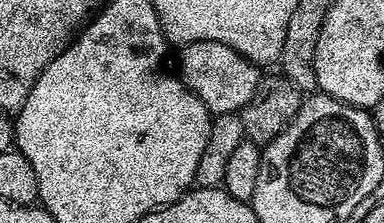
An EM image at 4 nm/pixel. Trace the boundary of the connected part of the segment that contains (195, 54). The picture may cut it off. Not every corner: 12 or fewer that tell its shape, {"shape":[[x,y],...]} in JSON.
{"shape":[[223,43],[180,46],[176,76],[210,114],[237,113],[262,70]]}

